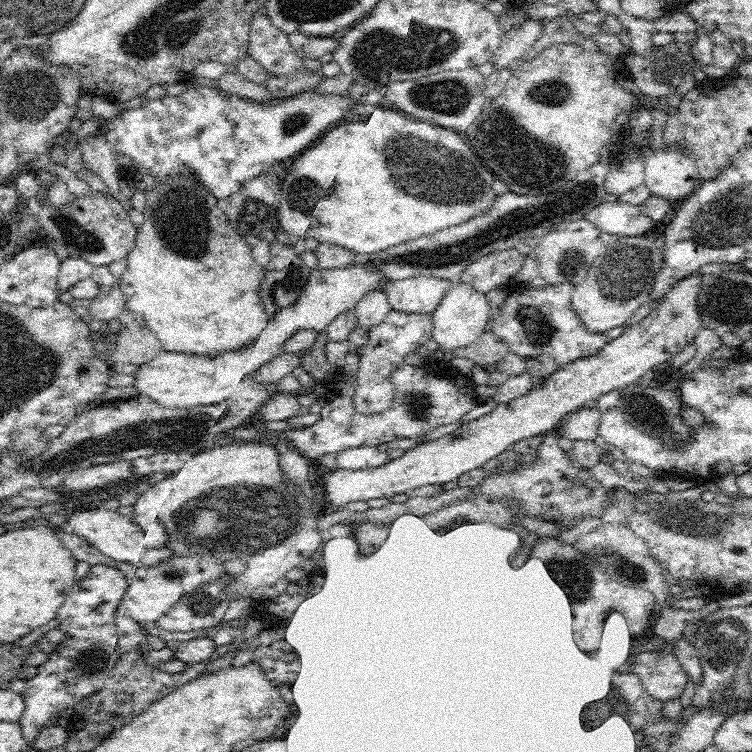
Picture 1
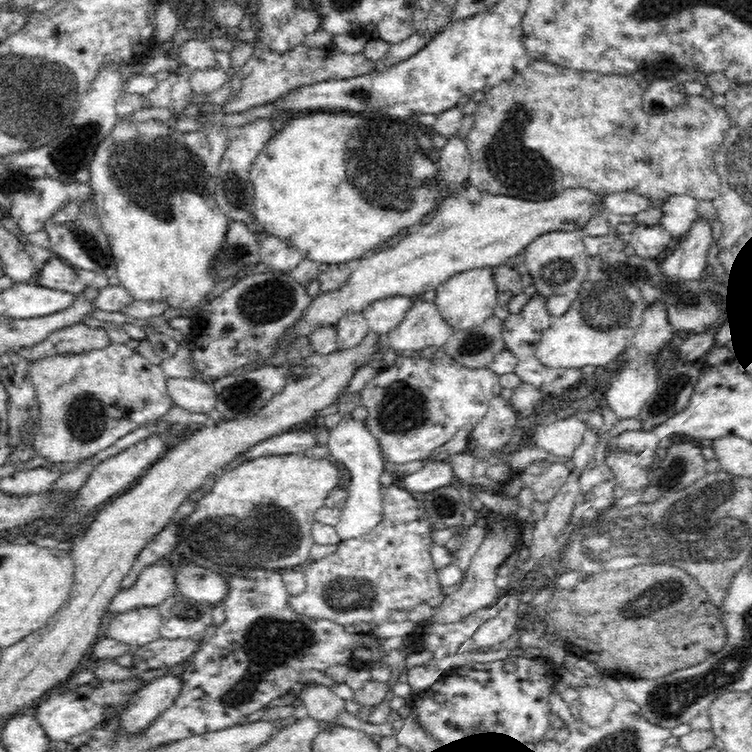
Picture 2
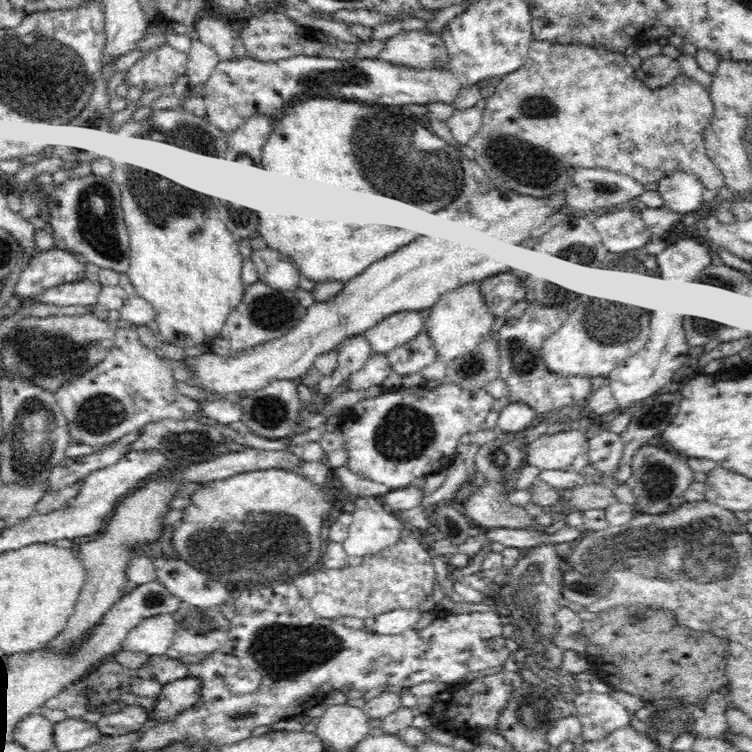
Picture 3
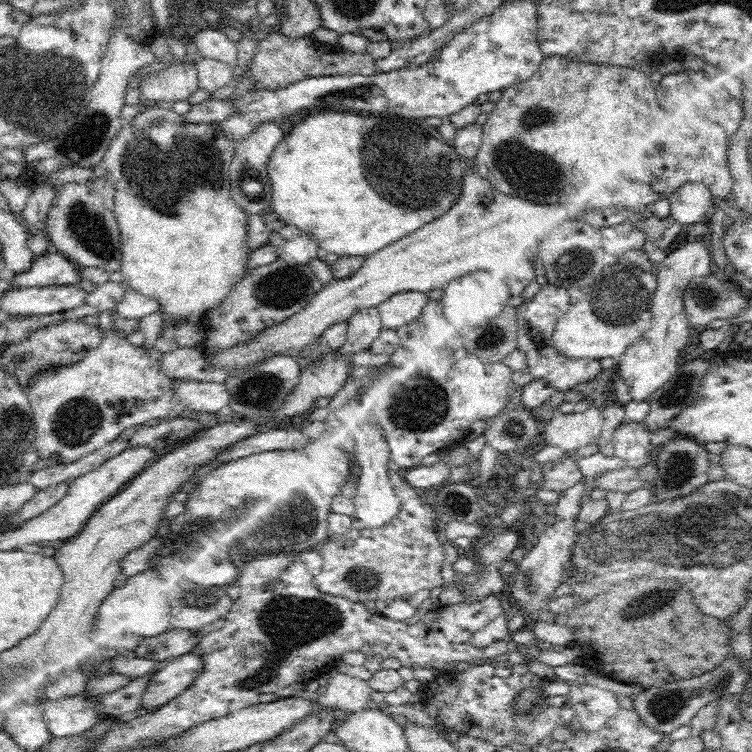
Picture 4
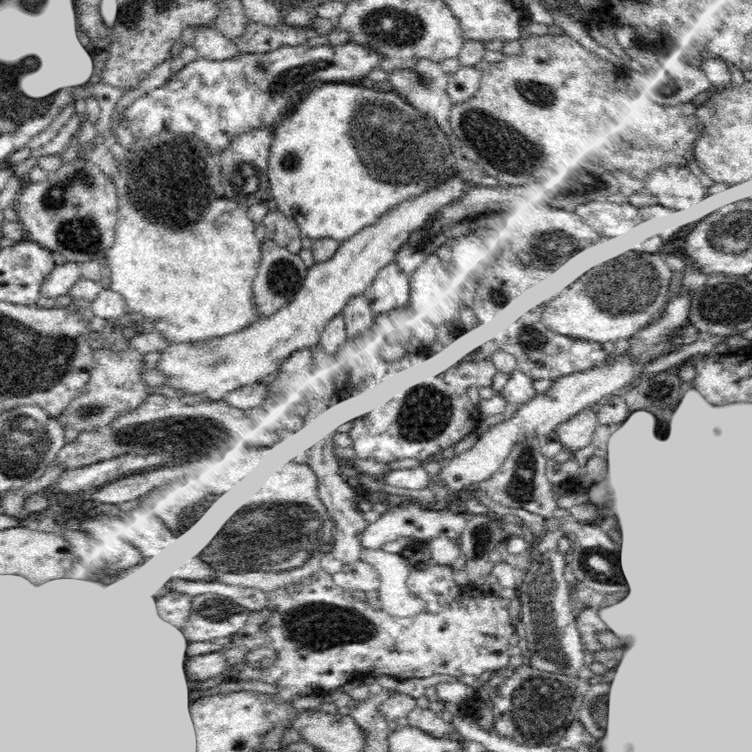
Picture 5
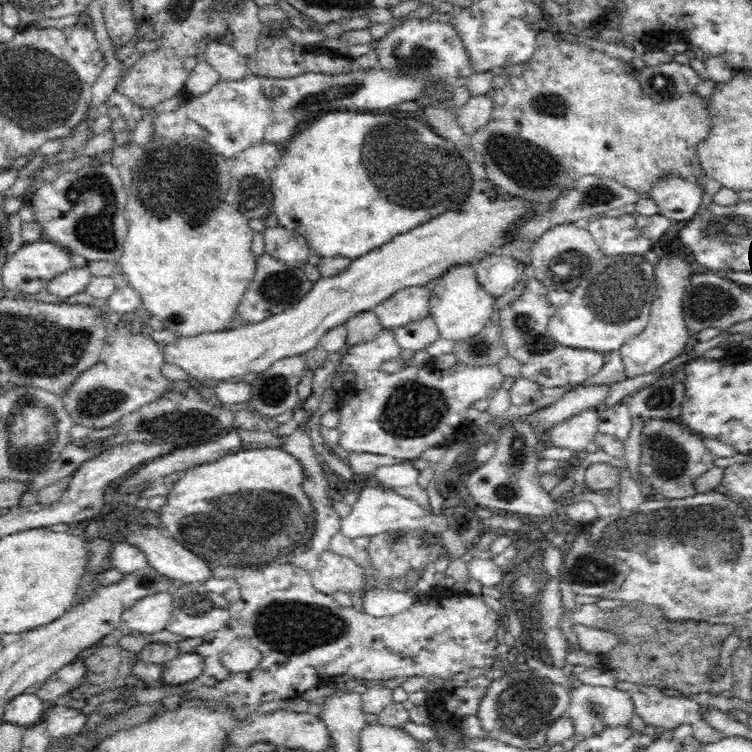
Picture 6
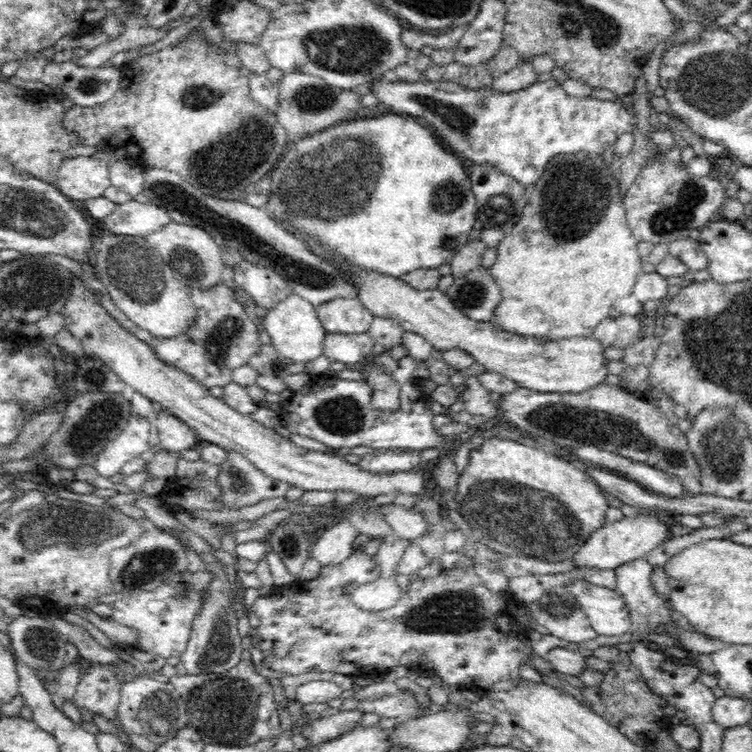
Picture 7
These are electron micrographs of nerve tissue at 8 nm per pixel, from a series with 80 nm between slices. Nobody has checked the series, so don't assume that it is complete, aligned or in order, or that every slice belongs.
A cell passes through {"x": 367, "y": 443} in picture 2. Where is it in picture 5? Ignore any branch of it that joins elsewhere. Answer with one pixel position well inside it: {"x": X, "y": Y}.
{"x": 407, "y": 519}

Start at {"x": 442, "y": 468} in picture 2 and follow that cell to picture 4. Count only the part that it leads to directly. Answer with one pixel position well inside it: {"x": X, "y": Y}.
{"x": 420, "y": 478}

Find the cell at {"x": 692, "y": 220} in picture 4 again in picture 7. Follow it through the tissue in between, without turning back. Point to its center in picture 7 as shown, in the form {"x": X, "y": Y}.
{"x": 83, "y": 178}

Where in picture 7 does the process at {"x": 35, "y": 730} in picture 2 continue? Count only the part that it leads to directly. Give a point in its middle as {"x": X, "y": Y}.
{"x": 728, "y": 711}

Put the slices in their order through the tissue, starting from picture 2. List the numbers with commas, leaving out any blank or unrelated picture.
2, 4, 3, 6, 5, 7, 1

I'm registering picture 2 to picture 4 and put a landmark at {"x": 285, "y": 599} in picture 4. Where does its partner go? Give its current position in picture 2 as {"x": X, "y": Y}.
{"x": 267, "y": 616}

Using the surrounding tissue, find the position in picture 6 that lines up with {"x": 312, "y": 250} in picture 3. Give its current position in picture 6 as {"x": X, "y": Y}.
{"x": 324, "y": 226}

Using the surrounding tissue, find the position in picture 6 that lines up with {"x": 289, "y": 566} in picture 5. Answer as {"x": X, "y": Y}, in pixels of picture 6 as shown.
{"x": 268, "y": 560}

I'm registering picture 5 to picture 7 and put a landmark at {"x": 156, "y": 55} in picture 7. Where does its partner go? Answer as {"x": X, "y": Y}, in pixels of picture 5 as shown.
{"x": 582, "y": 54}

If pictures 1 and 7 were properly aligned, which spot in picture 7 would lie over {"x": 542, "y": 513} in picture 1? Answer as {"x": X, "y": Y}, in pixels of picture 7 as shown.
{"x": 211, "y": 524}

